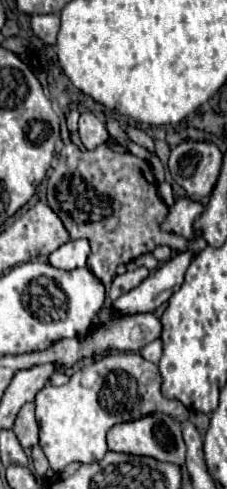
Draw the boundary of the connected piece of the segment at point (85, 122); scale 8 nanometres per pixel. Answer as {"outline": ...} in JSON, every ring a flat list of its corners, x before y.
{"outline":[[84,112,80,116,78,128,80,128,80,140,88,150,92,150,98,144,108,140,108,132,104,128,104,122,100,122,92,112]]}

